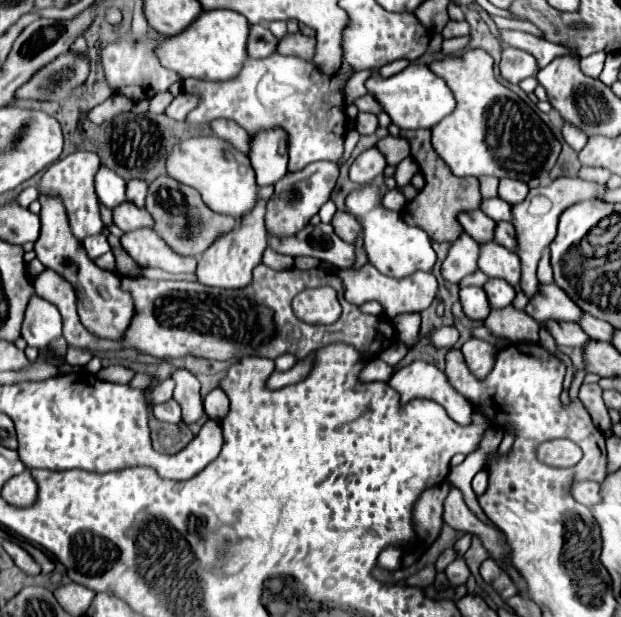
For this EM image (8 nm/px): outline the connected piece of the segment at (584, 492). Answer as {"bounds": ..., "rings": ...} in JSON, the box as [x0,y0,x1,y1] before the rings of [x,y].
{"bounds":[572,481,600,505],"rings":[[[582,481],[582,483],[576,483],[572,487],[572,495],[576,501],[580,501],[582,505],[596,505],[600,503],[600,483],[596,481]]]}

